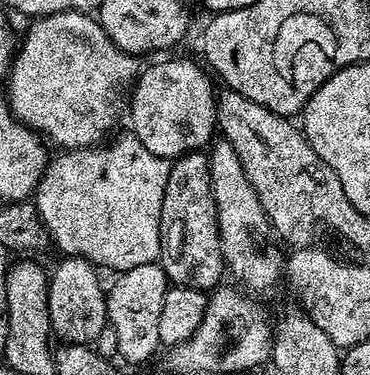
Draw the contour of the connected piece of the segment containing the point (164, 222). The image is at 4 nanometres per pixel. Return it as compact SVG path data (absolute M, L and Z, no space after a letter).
M192 151L174 158L165 185L165 199L161 203L161 231L163 238L159 248L158 264L163 266L172 286L211 291L224 280L222 277L223 273L225 277L225 262L219 234L219 212L215 206L215 184L211 181L211 166L206 152Z

